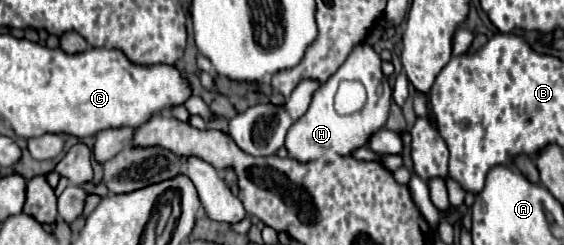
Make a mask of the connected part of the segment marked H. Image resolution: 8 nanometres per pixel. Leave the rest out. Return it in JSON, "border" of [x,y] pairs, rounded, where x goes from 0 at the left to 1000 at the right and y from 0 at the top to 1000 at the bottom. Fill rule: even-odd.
{"border":[[[635,176],[610,265],[557,380],[550,445],[514,518],[514,543],[507,551],[507,608],[514,641],[543,665],[543,657],[589,657],[599,633],[621,633],[628,608],[649,592],[652,559],[667,543],[674,518],[684,510],[688,445],[695,412],[695,355],[684,322],[684,306],[674,282],[674,233],[652,176]],[[603,331],[638,331],[649,363],[649,420],[642,453],[624,469],[599,469],[592,445],[592,388],[599,371]]]}

